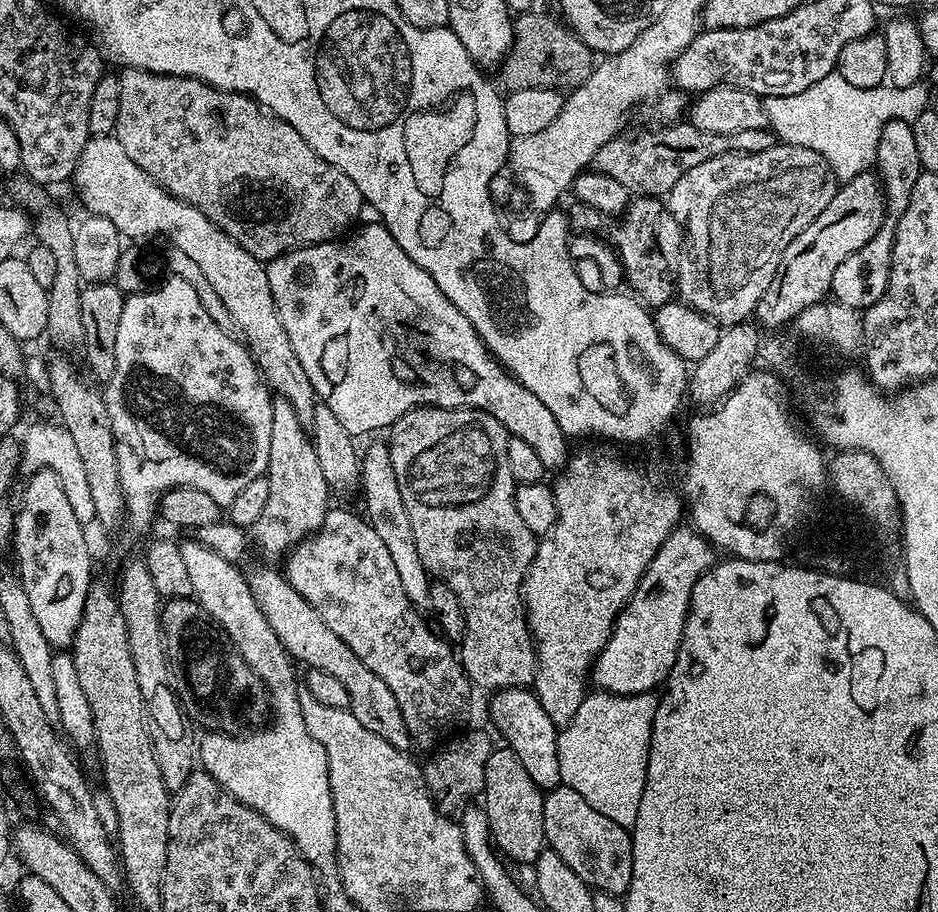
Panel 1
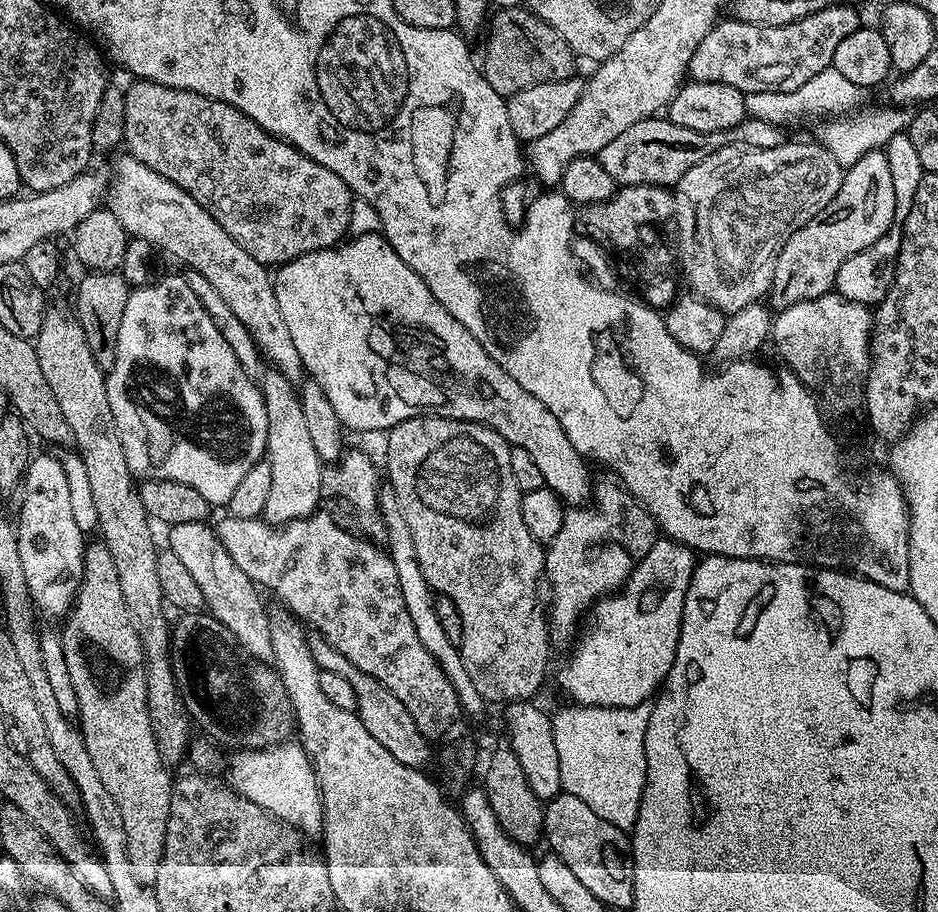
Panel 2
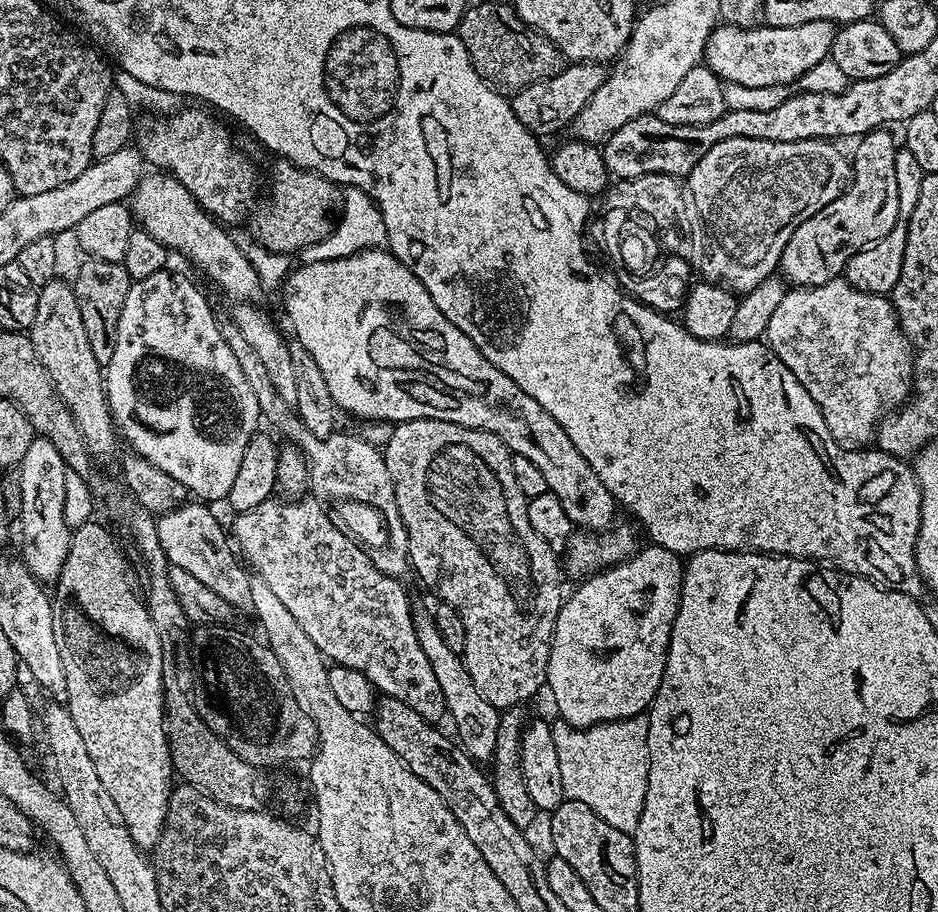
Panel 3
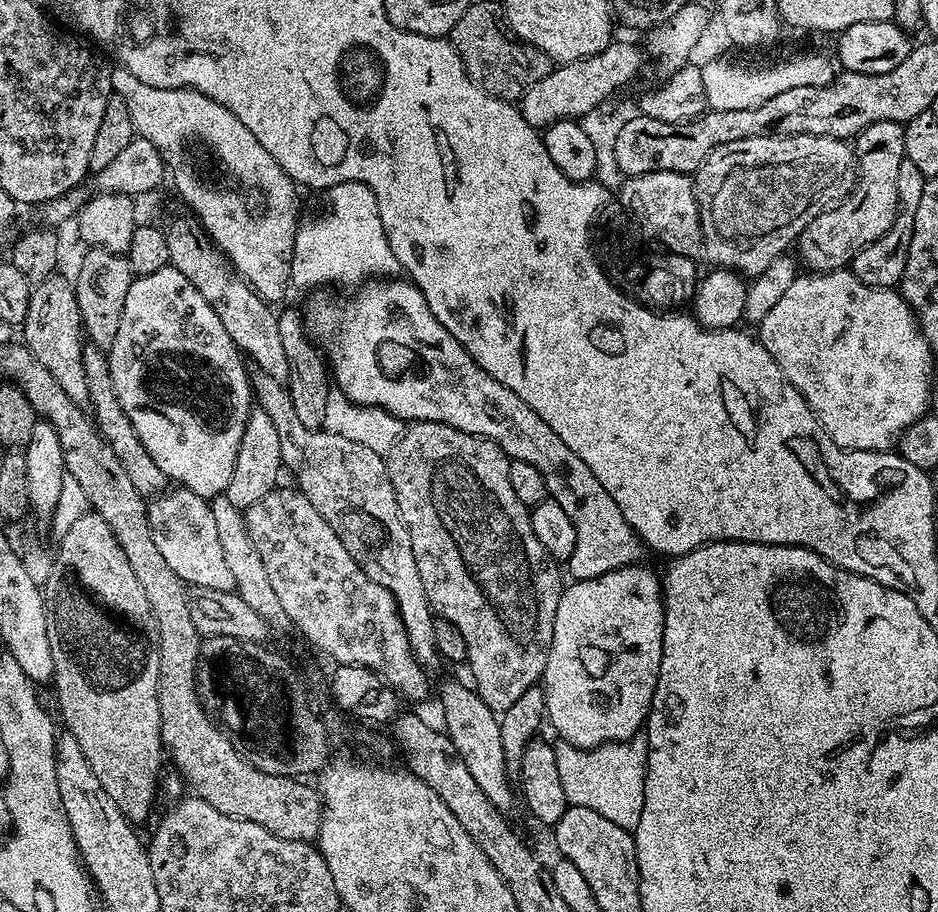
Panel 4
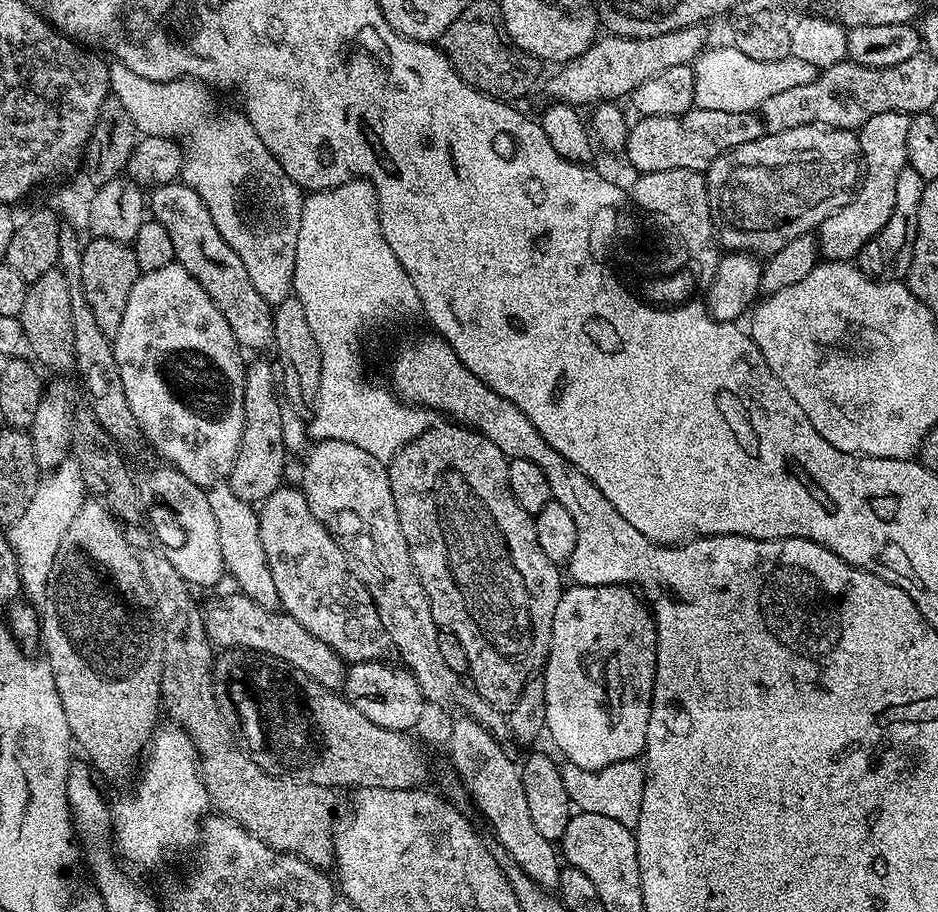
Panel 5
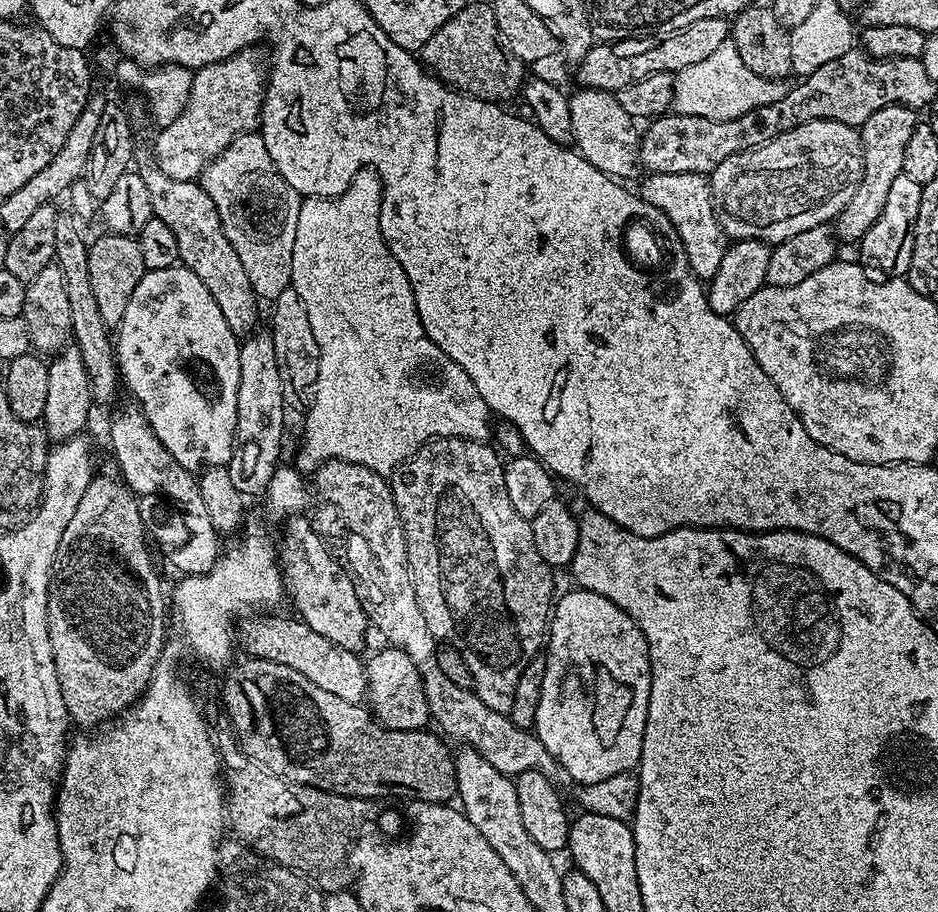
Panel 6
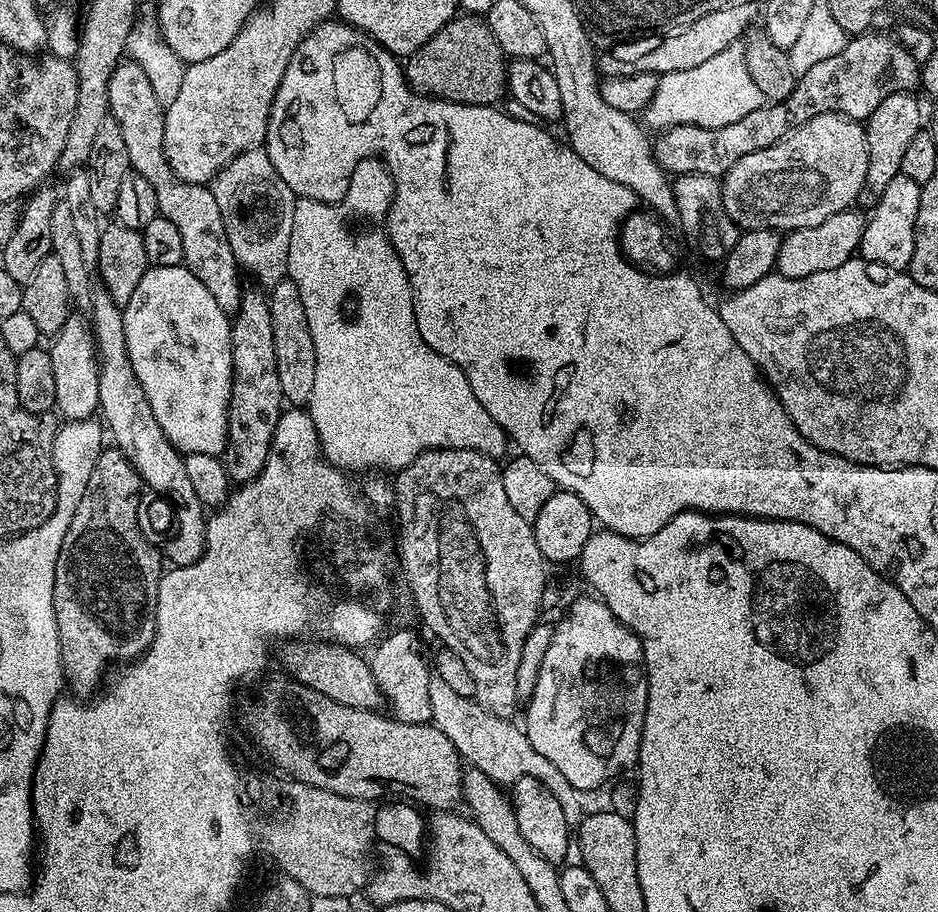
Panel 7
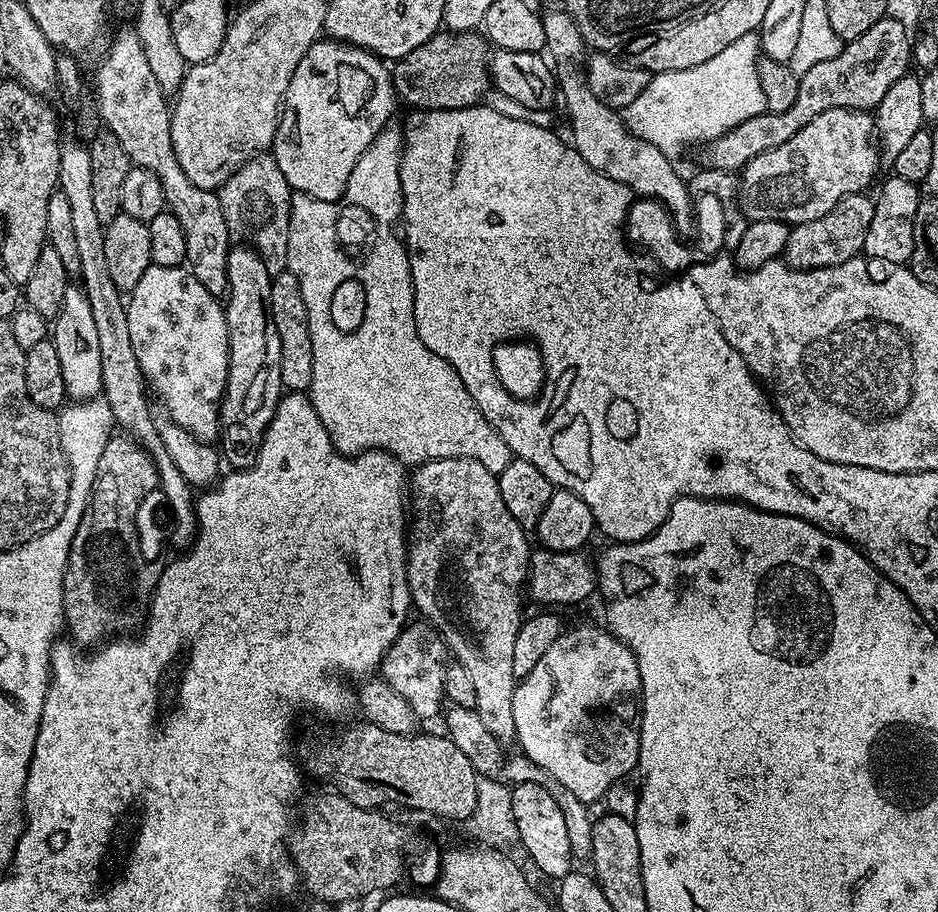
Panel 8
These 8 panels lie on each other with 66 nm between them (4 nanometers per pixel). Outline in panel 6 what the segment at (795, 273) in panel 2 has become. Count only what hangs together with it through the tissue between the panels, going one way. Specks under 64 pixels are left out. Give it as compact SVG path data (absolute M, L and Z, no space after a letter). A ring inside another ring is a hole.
M904 104L882 106L882 110L870 114L864 124L859 125L858 131L862 150L864 151L864 173L854 190L854 198L846 202L834 221L834 231L841 241L855 245L864 237L866 230L878 222L878 214L886 206L886 198L894 178L902 172L902 157L906 151L906 141L910 134L914 134L914 126L918 122L918 112L915 108L908 108Z

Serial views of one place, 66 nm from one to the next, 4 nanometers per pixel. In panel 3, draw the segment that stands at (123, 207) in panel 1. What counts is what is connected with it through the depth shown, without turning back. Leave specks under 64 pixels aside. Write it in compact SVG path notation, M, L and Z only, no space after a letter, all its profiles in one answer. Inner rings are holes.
M145 174L140 179L139 186L132 192L130 209L135 223L139 227L154 234L154 238L158 238L158 242L162 242L162 246L166 246L169 253L176 255L177 252L178 255L193 260L226 295L233 296L233 301L256 302L260 300L258 299L262 295L260 279L248 258L247 251L236 245L235 240L227 233L229 231L220 224L215 216L210 216L205 212L204 207L190 194L190 190L186 190L186 186L182 186L182 182L178 182L170 174Z

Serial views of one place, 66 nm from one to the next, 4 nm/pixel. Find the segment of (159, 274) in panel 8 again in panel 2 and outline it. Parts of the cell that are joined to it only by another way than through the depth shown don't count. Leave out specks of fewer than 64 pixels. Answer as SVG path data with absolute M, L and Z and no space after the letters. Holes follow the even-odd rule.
M183 275L159 280L133 289L126 310L122 310L118 354L106 376L114 426L118 426L126 466L130 466L133 477L186 482L186 486L194 486L206 498L209 506L226 506L242 482L242 474L258 463L267 446L263 394L259 383L242 370L234 350L218 334L218 326L210 322L210 314L206 314Z

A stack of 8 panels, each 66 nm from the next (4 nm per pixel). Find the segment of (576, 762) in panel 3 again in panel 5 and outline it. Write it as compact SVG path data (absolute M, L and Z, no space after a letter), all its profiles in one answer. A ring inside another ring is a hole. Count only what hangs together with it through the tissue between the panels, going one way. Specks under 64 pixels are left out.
M639 759L614 762L602 770L594 770L593 772L565 763L561 767L560 773L569 800L579 811L602 814L605 818L614 818L614 822L622 822L622 826L635 829L638 814L644 812L642 790L646 773L643 763Z

